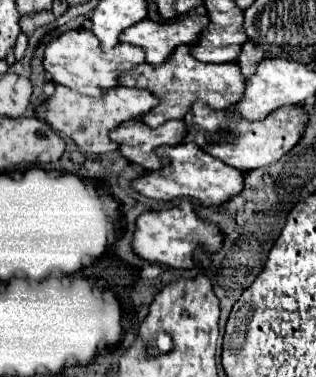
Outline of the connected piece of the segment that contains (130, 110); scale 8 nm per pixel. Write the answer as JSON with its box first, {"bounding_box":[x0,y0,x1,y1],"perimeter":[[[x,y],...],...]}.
{"bounding_box":[37,86,157,154],"perimeter":[[[57,86],[55,94],[43,102],[43,112],[37,114],[37,118],[43,120],[45,124],[49,124],[55,132],[71,138],[83,152],[105,154],[105,152],[117,150],[117,144],[113,144],[109,140],[107,132],[125,120],[139,118],[141,114],[149,112],[155,104],[157,104],[157,98],[151,96],[151,92],[139,90],[139,88],[117,86],[117,88],[103,90],[101,96],[97,96],[97,98],[91,98],[91,96],[77,94],[69,88]]]}

